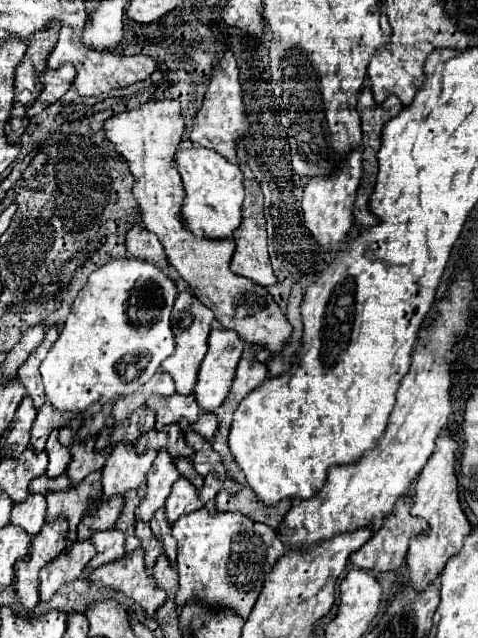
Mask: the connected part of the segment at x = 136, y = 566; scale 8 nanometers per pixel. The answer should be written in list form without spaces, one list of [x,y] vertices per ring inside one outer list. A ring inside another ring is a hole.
[[[139,546],[135,548],[135,552],[129,552],[115,562],[103,564],[99,566],[99,570],[95,568],[89,574],[89,580],[95,584],[111,586],[123,592],[125,596],[131,596],[147,616],[153,616],[157,608],[163,604],[165,592],[157,588],[153,576],[147,574],[143,558],[145,550]]]

